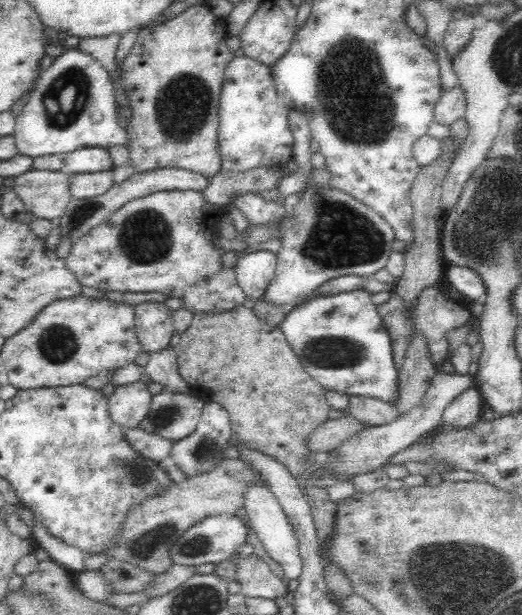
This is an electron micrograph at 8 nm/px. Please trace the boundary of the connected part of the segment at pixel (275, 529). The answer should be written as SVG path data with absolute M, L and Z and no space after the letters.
M264 484L252 485L245 497L245 510L250 519L249 526L260 539L264 552L266 552L276 564L282 567L285 578L288 578L288 580L299 580L303 568L303 560L292 525L290 521L288 521L284 509L278 503L274 494L269 490L269 487Z

